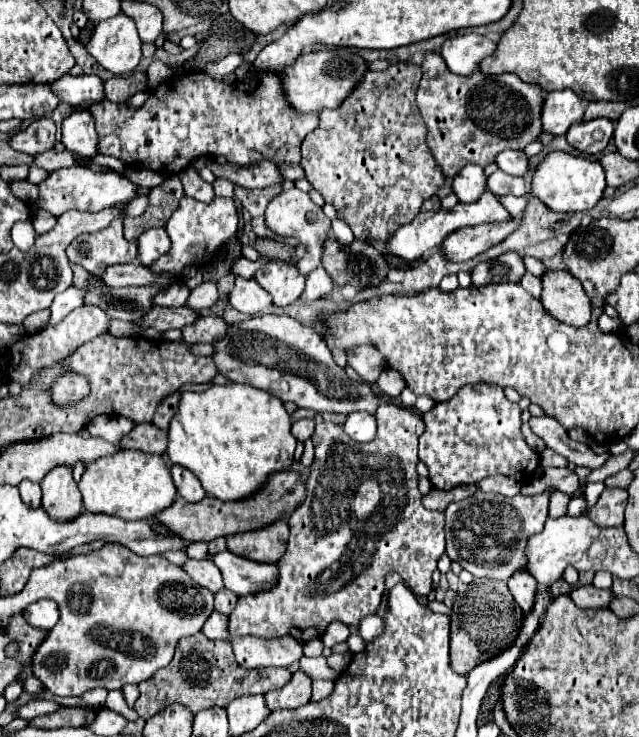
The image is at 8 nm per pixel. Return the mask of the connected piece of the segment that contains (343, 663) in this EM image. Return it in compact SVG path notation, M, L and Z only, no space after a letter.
M332 654L332 656L328 656L328 666L337 672L346 670L348 662L350 662L350 654Z

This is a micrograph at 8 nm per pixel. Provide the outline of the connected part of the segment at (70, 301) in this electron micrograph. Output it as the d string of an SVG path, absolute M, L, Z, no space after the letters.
M70 286L66 292L58 294L50 306L50 312L52 312L52 318L50 318L50 324L56 324L60 322L68 312L72 312L76 306L84 304L84 294L86 294L86 288L80 288L80 286Z

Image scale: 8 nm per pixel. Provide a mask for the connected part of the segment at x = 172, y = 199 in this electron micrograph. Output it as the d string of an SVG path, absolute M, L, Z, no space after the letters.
M168 176L160 186L152 188L150 206L138 218L124 218L124 236L126 240L136 240L142 232L150 228L162 228L178 210L178 202L184 196L184 188L178 176Z

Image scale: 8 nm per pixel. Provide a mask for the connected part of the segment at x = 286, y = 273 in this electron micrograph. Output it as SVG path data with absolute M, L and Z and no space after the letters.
M268 262L254 274L256 282L272 294L276 306L288 306L296 302L304 290L306 278L296 266L286 262Z

